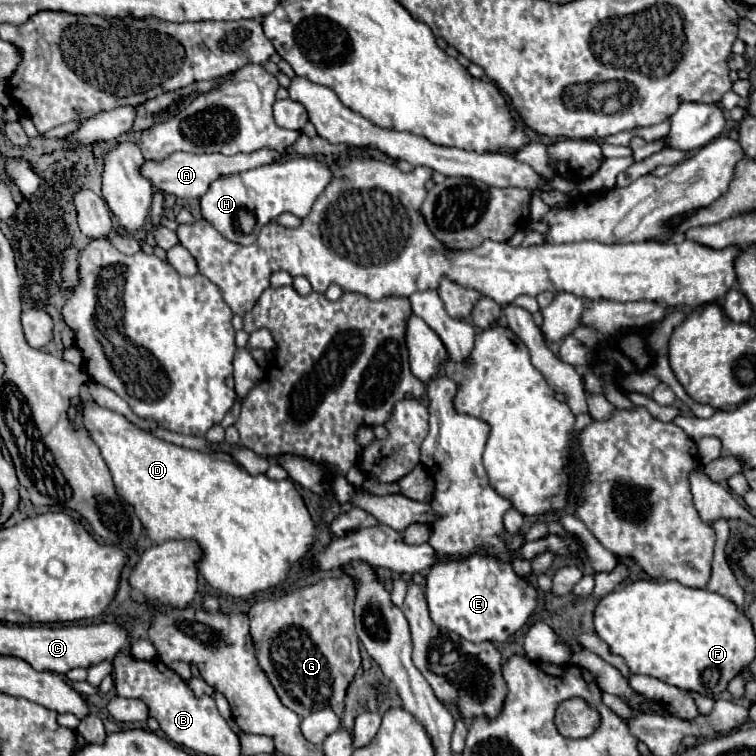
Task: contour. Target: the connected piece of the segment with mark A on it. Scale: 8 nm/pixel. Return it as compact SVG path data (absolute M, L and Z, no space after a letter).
M257 150L251 154L233 154L233 156L175 152L173 156L167 156L165 160L145 160L145 164L141 164L141 176L145 176L155 186L155 190L163 194L173 194L177 198L201 198L213 180L269 164L277 158L281 158L281 154L273 150Z

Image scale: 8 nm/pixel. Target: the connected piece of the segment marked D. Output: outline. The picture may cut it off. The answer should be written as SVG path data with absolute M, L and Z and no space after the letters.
M95 402L83 404L83 422L113 474L117 494L135 508L147 536L157 544L163 544L165 538L193 540L201 550L195 566L215 590L235 598L249 598L255 592L277 588L287 580L291 566L301 562L317 542L315 522L301 494L295 490L293 480L287 478L277 482L269 480L265 474L251 476L227 454L197 452L163 442L139 430L125 416L101 408Z

